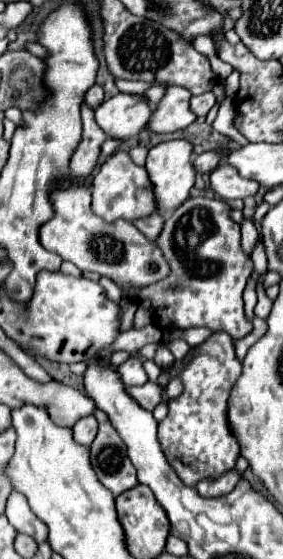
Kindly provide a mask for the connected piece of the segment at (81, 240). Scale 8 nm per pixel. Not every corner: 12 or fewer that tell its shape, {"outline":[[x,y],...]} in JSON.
{"outline":[[75,179],[51,195],[47,251],[121,291],[169,277],[163,251],[119,219],[107,225]]}

